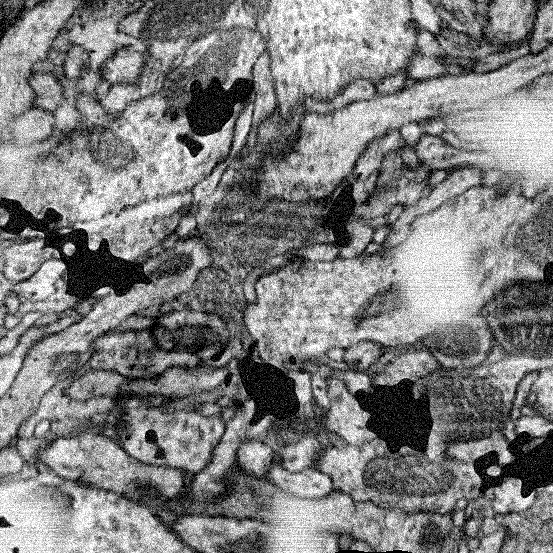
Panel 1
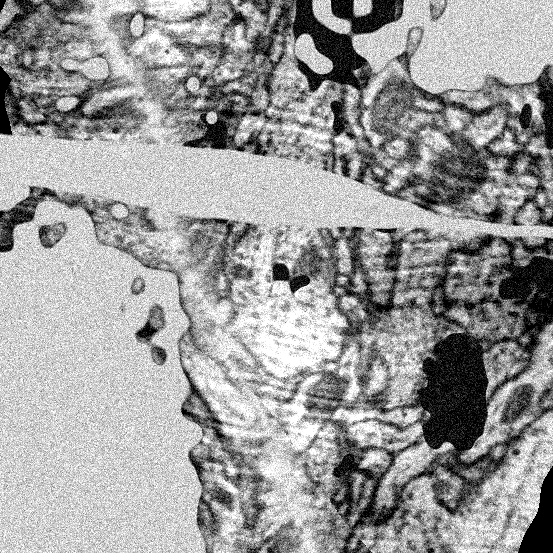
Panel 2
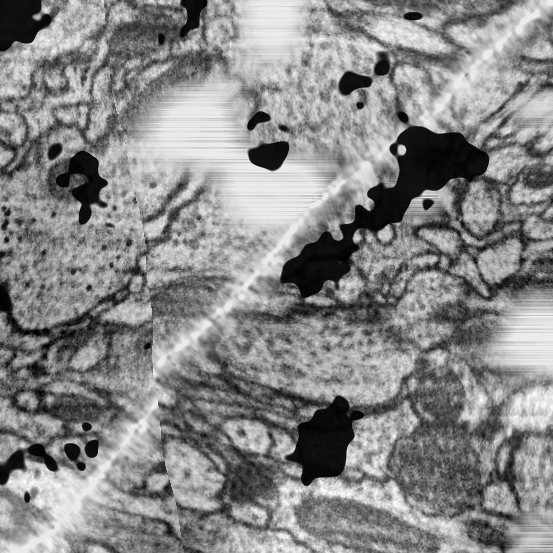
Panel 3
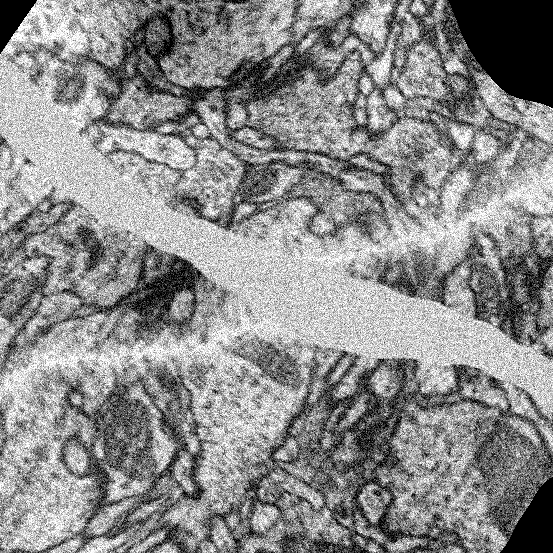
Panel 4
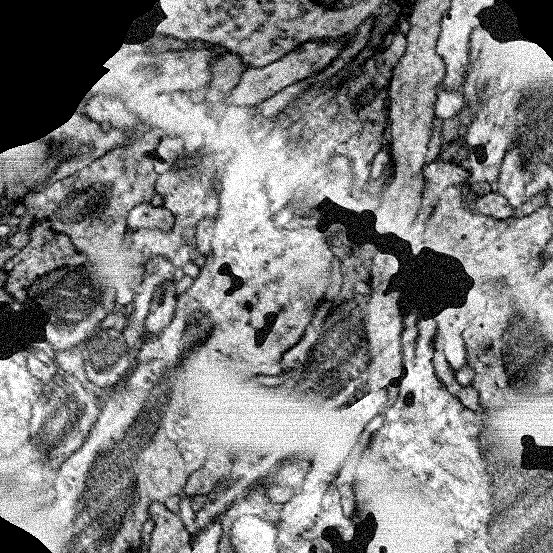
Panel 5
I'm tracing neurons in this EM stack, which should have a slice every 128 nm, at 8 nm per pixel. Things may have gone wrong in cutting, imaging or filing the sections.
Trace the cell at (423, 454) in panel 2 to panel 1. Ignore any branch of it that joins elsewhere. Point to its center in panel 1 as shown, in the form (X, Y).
(95, 461)

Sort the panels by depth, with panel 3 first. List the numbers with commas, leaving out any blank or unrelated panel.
3, 1, 5, 2, 4

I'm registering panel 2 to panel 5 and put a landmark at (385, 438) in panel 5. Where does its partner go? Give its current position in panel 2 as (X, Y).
(146, 234)

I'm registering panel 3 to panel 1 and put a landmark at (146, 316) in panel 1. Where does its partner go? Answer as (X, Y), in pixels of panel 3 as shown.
(62, 385)

